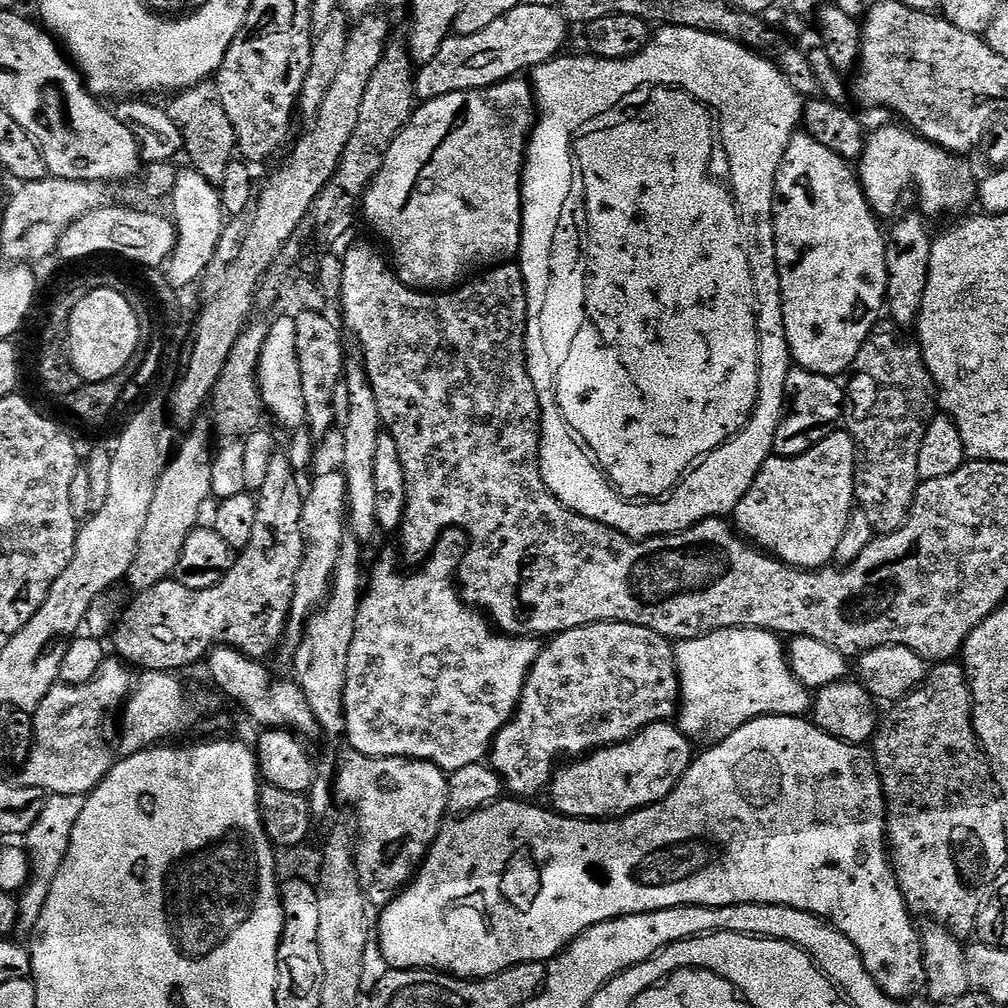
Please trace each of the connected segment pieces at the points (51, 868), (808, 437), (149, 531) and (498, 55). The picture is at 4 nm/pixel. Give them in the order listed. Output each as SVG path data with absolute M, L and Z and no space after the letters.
M49 795L45 799L42 814L25 835L24 842L31 860L32 877L18 898L17 927L20 932L24 931L25 934L28 934L35 931L38 919L41 918L42 910L45 908L46 899L52 889L54 878L57 877L57 872L69 850L70 834L73 833L74 824L82 814L82 810L85 809L86 800L87 797L80 795Z
M799 366L788 372L784 387L784 416L774 438L773 453L777 456L806 454L818 442L841 427L846 416L846 392L839 379L823 376Z
M201 414L186 434L188 437L181 446L179 443L178 449L158 478L154 499L150 501L150 514L146 514L146 522L142 525L134 563L130 565L126 577L126 584L136 594L158 586L158 582L166 582L175 577L178 558L182 558L182 550L186 547L186 538L190 538L190 534L201 523L200 511L212 496L210 470L214 455L214 425L207 415Z
M521 2L498 22L478 34L449 35L431 63L423 65L414 76L414 96L427 102L455 92L474 92L511 80L533 68L554 60L565 51L570 23L556 6L530 6Z

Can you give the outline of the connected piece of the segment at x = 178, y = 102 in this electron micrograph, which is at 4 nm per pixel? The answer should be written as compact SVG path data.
M205 82L192 88L175 93L166 104L167 112L178 126L184 139L186 156L189 156L191 167L201 172L215 186L224 181L226 166L230 166L237 155L234 126L230 126L230 118L226 118L226 106L222 106L222 98L218 94L215 83Z

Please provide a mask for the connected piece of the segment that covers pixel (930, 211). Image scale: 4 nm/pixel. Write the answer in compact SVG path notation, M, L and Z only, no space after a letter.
M888 124L877 132L869 131L864 157L858 162L860 186L873 212L880 218L895 217L900 199L912 187L916 187L920 195L918 208L925 217L963 217L963 212L978 200L978 176L972 173L971 166L964 161L967 159L963 155L939 148L911 128L897 124Z

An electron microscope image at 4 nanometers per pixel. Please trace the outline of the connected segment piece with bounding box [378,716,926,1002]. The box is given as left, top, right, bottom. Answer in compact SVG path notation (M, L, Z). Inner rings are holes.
M759 716L708 747L712 748L706 749L701 756L699 753L693 759L688 773L665 800L660 800L649 808L639 808L628 816L607 820L575 820L572 816L561 816L559 812L547 807L539 808L536 802L525 802L520 798L501 798L489 808L483 808L481 812L469 812L459 818L449 819L436 835L432 849L420 865L420 871L412 877L411 884L379 913L378 939L385 965L392 970L443 972L461 980L489 980L491 976L519 964L551 961L583 932L590 930L590 926L598 926L607 920L647 912L661 912L667 908L734 908L746 904L777 904L783 908L793 908L809 912L811 916L819 916L820 919L827 920L836 932L841 932L850 942L854 942L866 970L870 972L870 977L876 980L890 999L908 1002L911 996L916 996L919 992L921 995L926 988L922 936L919 931L916 933L916 928L912 925L914 917L908 911L908 904L902 898L902 890L896 881L896 873L892 870L890 852L886 847L885 825L880 823L872 824L869 828L856 828L856 824L863 822L864 816L856 812L852 788L860 788L871 780L873 783L874 768L869 760L869 749L854 744L843 744L841 740L836 740L817 728L815 723L794 716ZM792 784L801 784L804 788L828 788L833 784L836 789L832 793L824 792L820 796L822 803L829 803L828 812L816 812L820 808L819 802L812 800L810 793L800 793L798 789L792 788Z

